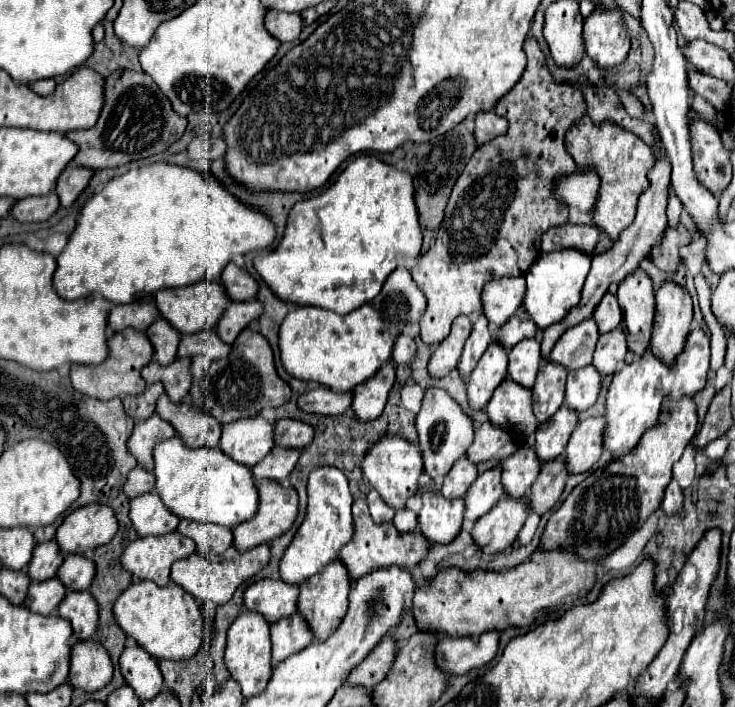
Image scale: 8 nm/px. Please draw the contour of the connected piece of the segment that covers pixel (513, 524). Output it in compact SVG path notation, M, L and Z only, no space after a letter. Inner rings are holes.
M501 498L485 518L479 518L471 530L471 538L479 550L493 556L513 546L525 518L529 514L527 498Z

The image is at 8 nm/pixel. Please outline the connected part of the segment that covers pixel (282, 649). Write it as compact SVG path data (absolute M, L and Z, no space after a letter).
M297 614L289 618L281 618L281 622L275 622L271 626L271 654L273 654L273 668L289 658L291 654L301 652L307 648L313 640L309 638L309 630L305 630L305 622L297 618Z

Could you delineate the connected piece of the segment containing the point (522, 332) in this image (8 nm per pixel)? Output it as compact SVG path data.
M515 314L513 318L509 318L509 322L505 322L505 326L501 326L493 334L493 340L499 342L503 348L513 348L517 342L537 336L537 332L539 330L533 330L533 322L529 322L529 318L521 320L521 316Z

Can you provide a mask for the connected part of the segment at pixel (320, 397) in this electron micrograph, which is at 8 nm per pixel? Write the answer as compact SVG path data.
M317 386L297 400L299 410L321 414L321 416L337 416L349 410L349 394L333 394L325 390L325 386Z

